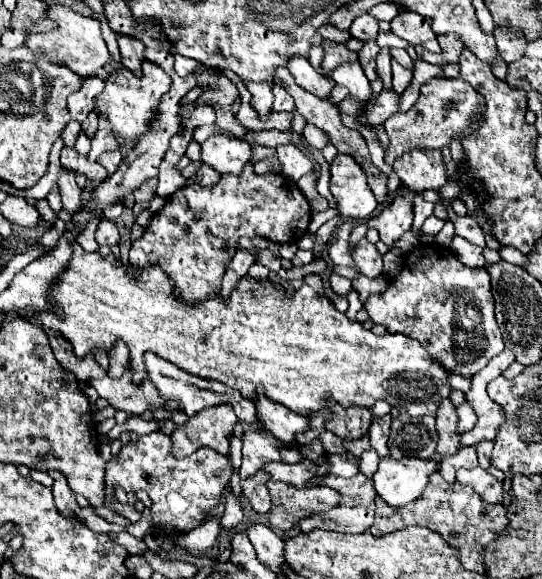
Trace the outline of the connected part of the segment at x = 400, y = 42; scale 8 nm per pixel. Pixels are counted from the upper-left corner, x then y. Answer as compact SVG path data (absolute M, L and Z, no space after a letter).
M388 31L388 33L378 33L378 39L376 39L376 41L380 47L404 47L404 49L408 47L408 43L404 43L404 39L392 35L392 31Z

